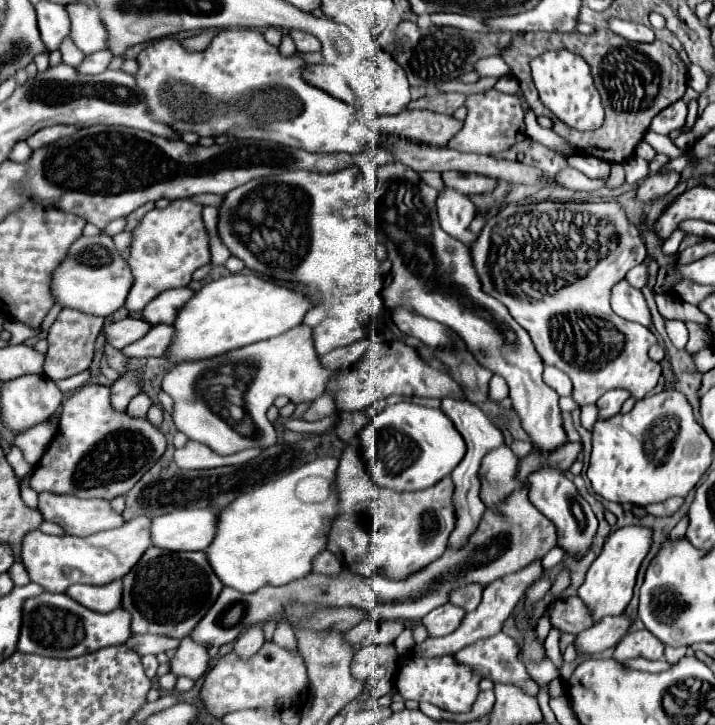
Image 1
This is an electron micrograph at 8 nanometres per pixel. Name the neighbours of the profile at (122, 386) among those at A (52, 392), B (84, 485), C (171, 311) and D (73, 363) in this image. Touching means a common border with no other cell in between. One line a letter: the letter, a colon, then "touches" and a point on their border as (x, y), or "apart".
A: apart
B: touches (111, 402)
C: apart
D: apart

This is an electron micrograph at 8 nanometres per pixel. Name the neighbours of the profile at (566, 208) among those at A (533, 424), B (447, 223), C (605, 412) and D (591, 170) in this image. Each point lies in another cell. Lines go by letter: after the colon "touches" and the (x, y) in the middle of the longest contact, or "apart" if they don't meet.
A: touches (505, 307)
B: touches (475, 241)
C: touches (612, 389)
D: apart

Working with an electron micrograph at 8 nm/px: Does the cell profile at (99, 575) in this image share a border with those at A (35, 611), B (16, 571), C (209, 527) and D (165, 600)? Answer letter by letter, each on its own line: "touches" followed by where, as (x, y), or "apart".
A: touches (53, 591)
B: touches (26, 570)
C: touches (150, 532)
D: touches (138, 561)

